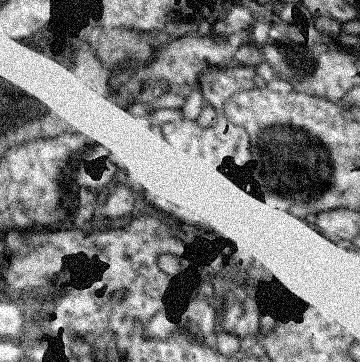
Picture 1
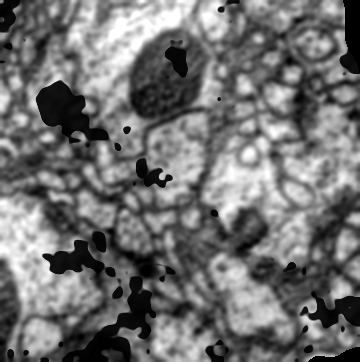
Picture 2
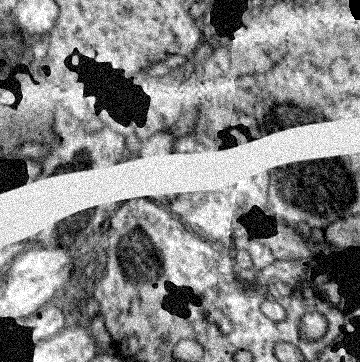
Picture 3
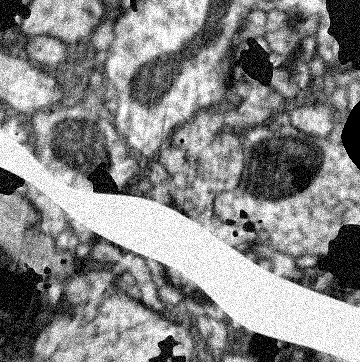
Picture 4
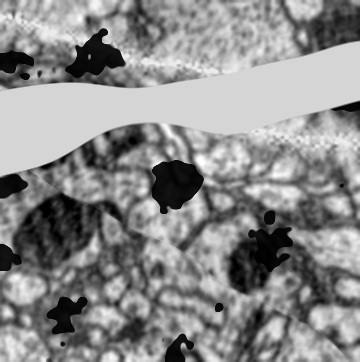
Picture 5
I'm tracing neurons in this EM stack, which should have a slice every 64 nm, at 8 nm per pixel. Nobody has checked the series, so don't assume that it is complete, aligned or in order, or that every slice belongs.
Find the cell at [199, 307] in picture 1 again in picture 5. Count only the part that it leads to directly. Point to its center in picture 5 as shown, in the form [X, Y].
[116, 324]

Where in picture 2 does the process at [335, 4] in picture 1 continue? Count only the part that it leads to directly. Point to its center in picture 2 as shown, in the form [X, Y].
[0, 95]

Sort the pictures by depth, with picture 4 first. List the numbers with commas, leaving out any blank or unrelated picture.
4, 3, 5, 2, 1

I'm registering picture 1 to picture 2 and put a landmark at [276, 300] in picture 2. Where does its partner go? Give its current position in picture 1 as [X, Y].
[28, 287]

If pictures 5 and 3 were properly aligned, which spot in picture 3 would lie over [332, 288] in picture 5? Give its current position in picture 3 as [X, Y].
[62, 320]

